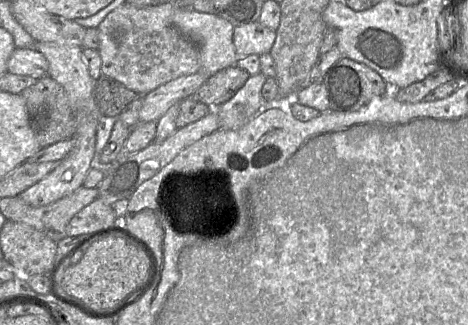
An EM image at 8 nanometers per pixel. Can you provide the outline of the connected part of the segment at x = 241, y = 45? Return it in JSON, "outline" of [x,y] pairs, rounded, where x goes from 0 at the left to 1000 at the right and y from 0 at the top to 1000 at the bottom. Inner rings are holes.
{"outline":[[[553,65],[498,89],[498,132],[511,178],[530,169],[577,163],[588,129],[590,98],[562,80]]]}

